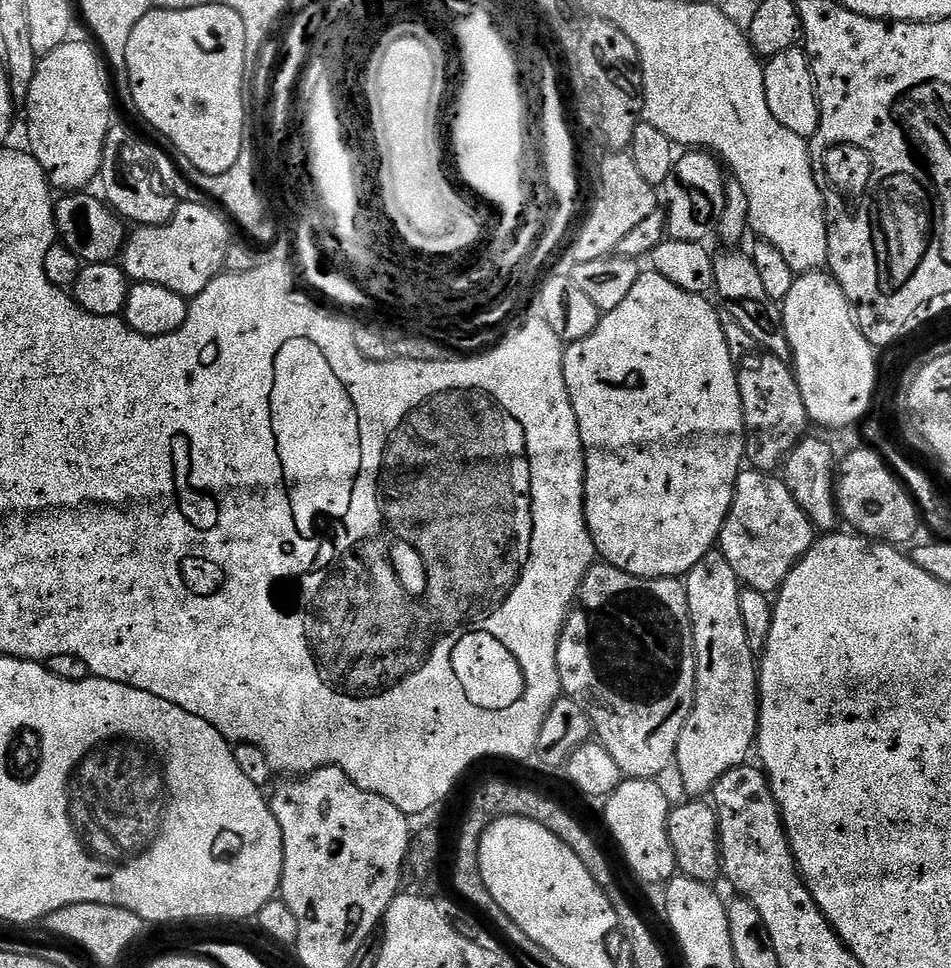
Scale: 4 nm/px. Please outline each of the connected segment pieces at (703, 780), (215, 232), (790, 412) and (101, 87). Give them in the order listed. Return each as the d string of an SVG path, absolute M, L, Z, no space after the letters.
M719 550L706 553L688 571L683 586L688 595L688 613L694 638L696 697L690 710L690 718L686 718L686 726L682 726L682 734L678 738L674 768L675 771L680 771L680 784L688 791L687 795L700 798L711 793L712 787L716 785L718 778L722 778L722 774L749 763L753 755L756 727L760 717L758 656L750 650L746 626L742 626L742 613L738 607L738 594L742 587L740 579L736 577L730 562L726 562Z
M181 203L170 222L162 226L136 226L127 233L122 251L122 267L129 281L166 286L166 290L174 290L174 294L191 298L206 290L206 286L225 271L224 259L229 251L227 222L204 204Z
M764 352L753 354L739 365L736 377L738 390L744 403L744 434L746 437L746 460L757 472L775 473L783 465L797 444L805 439L807 428L810 428L806 402L802 402L802 390L796 380L793 365L774 354Z
M69 39L67 44L58 46L58 50L39 57L34 82L30 82L30 94L26 101L29 144L27 147L48 176L48 183L53 189L64 194L79 193L89 187L87 184L91 180L95 181L99 177L100 164L104 161L106 134L114 123L110 76L102 63L101 53L91 43L83 44L76 39Z

